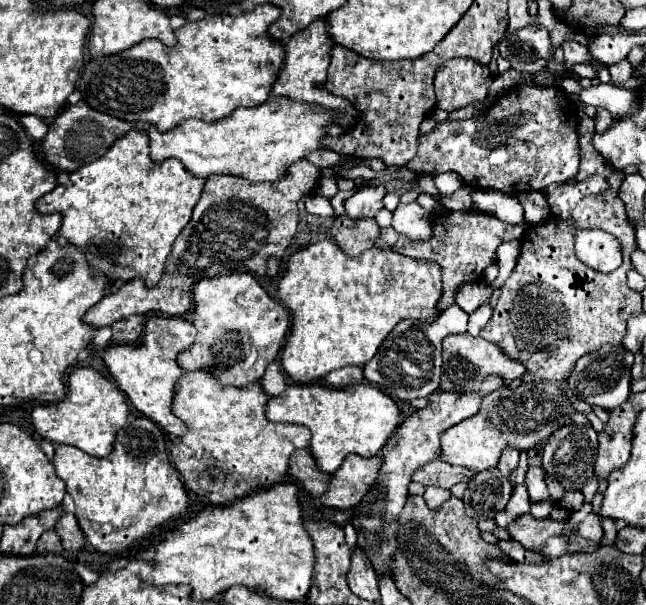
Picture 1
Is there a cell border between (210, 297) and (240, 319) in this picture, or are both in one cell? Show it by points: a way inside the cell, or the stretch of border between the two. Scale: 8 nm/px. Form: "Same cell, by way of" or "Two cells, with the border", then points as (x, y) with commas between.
Same cell, by way of (229, 305)

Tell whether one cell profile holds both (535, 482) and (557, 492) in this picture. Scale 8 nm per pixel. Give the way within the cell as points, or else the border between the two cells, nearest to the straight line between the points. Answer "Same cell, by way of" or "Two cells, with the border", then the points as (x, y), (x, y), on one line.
Two cells, with the border (545, 475), (545, 481), (550, 493), (550, 498)

